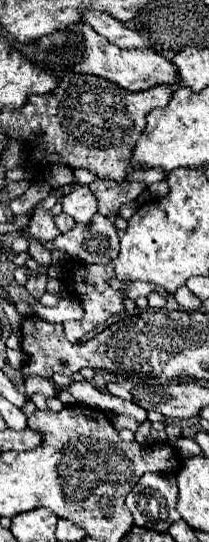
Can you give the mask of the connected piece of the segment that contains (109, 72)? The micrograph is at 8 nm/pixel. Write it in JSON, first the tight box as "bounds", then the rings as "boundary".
{"bounds":[73,25,177,93],"boundary":[[[83,25],[83,33],[79,35],[83,39],[83,59],[73,65],[77,73],[109,79],[131,93],[145,91],[155,85],[175,85],[177,81],[177,67],[171,61],[167,61],[161,53],[155,53],[155,49],[121,49],[109,43],[105,37],[101,37],[93,29],[87,29],[87,25]]]}

